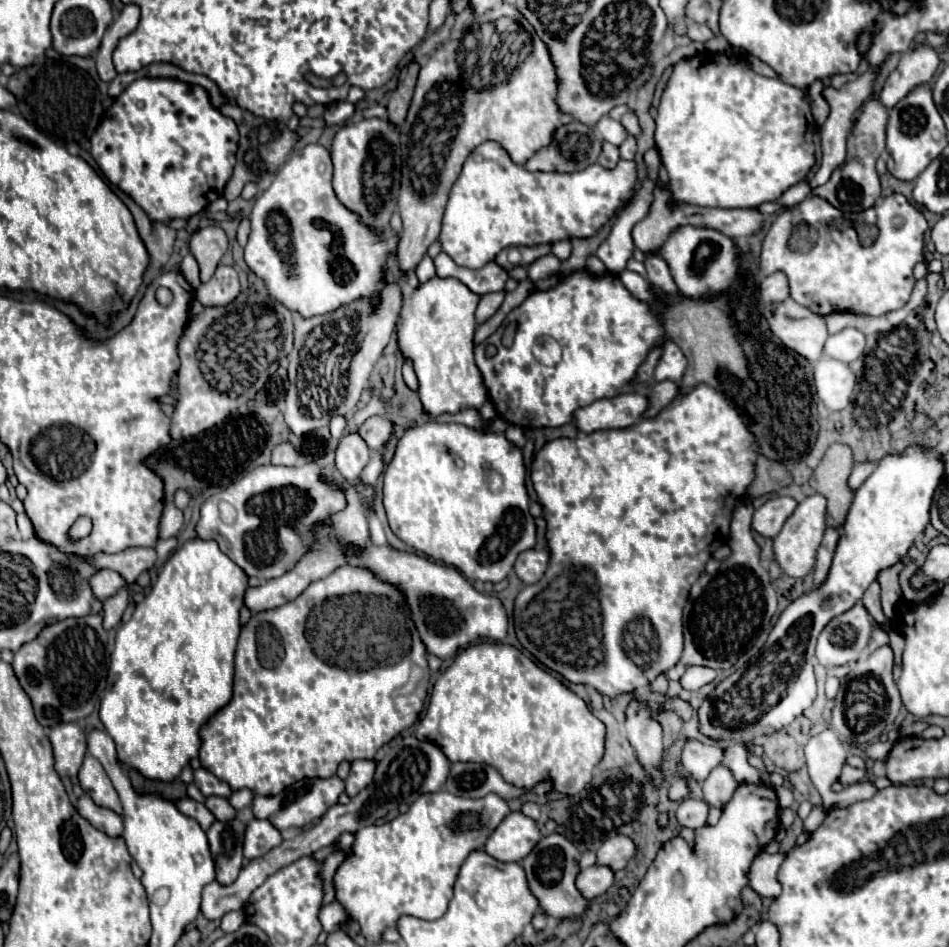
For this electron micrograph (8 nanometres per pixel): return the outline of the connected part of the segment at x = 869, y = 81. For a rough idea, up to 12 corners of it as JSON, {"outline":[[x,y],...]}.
{"outline":[[869,69],[839,91],[825,87],[831,107],[821,125],[821,167],[811,187],[827,183],[845,161],[863,93],[871,93],[875,75]]}

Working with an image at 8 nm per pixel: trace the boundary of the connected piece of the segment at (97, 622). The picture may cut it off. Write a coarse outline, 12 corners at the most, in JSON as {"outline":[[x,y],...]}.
{"outline":[[101,615],[47,625],[13,657],[43,727],[103,697]]}

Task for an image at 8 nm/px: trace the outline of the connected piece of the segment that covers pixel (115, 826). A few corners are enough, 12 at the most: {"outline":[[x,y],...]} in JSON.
{"outline":[[83,795],[75,809],[107,835],[123,833],[123,819]]}

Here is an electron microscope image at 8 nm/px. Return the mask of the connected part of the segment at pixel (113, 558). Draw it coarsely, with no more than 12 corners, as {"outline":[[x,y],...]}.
{"outline":[[133,547],[117,555],[97,553],[85,559],[99,569],[117,571],[127,585],[151,569],[157,553]]}

